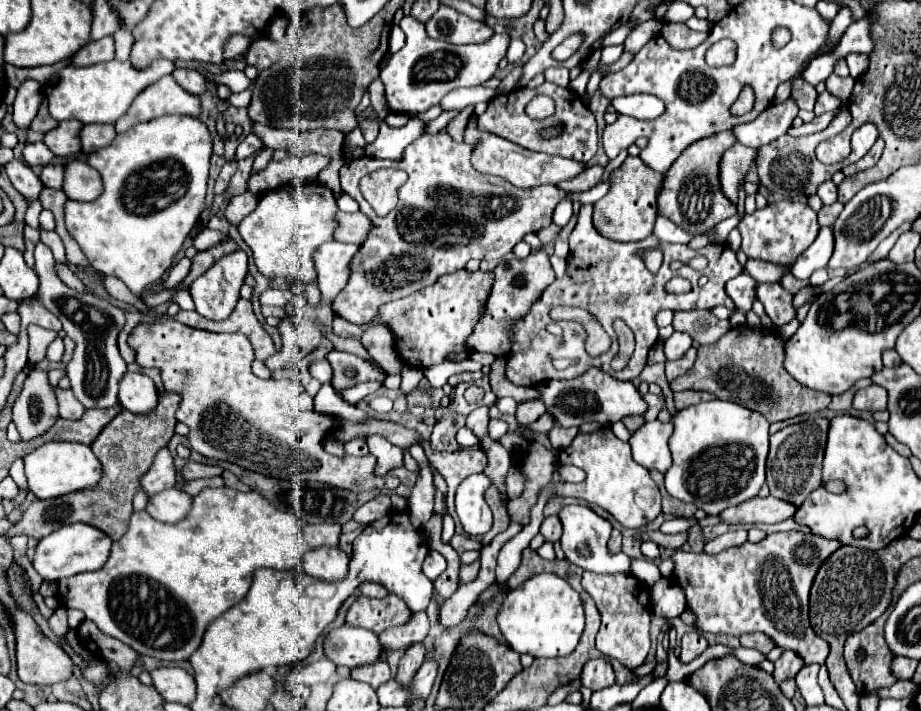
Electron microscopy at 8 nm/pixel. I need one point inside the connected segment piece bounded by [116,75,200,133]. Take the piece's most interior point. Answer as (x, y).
(165, 97)

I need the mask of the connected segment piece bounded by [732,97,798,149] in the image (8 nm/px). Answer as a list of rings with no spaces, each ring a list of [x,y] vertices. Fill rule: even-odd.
[[[788,97],[782,103],[770,105],[754,121],[738,125],[732,131],[742,145],[758,149],[782,137],[792,127],[792,121],[796,119],[796,115],[798,115],[798,105],[792,97]]]

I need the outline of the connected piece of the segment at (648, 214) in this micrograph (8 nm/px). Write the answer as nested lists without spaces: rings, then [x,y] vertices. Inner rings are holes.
[[[628,157],[620,169],[610,175],[612,187],[594,205],[594,227],[614,241],[642,241],[654,231],[654,219],[658,213],[656,197],[662,175],[646,167],[638,157]]]

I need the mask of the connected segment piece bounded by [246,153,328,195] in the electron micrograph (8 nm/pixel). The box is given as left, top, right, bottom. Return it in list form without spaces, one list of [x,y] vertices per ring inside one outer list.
[[[292,155],[282,161],[270,161],[264,171],[256,171],[250,175],[246,189],[252,193],[268,193],[272,189],[282,187],[290,179],[317,178],[318,173],[328,165],[328,157],[324,155]]]

